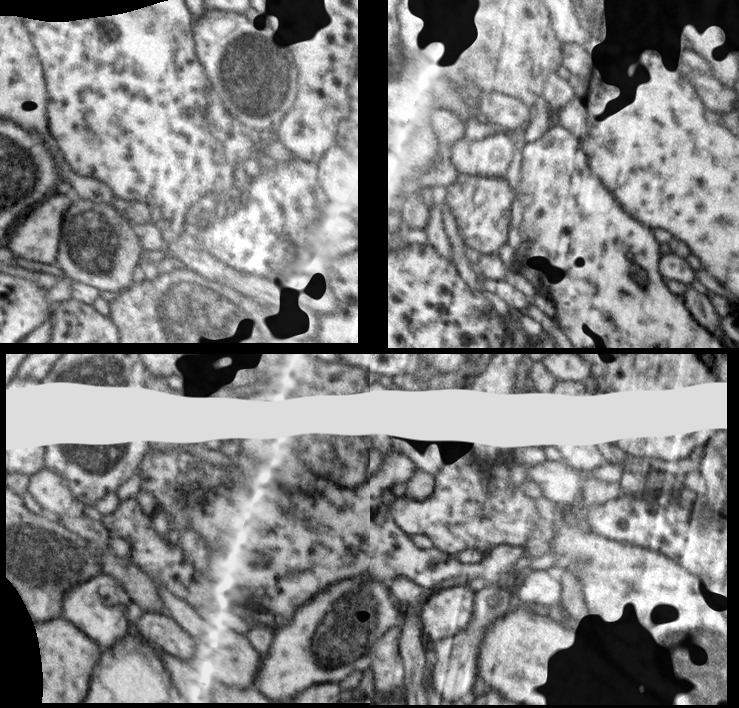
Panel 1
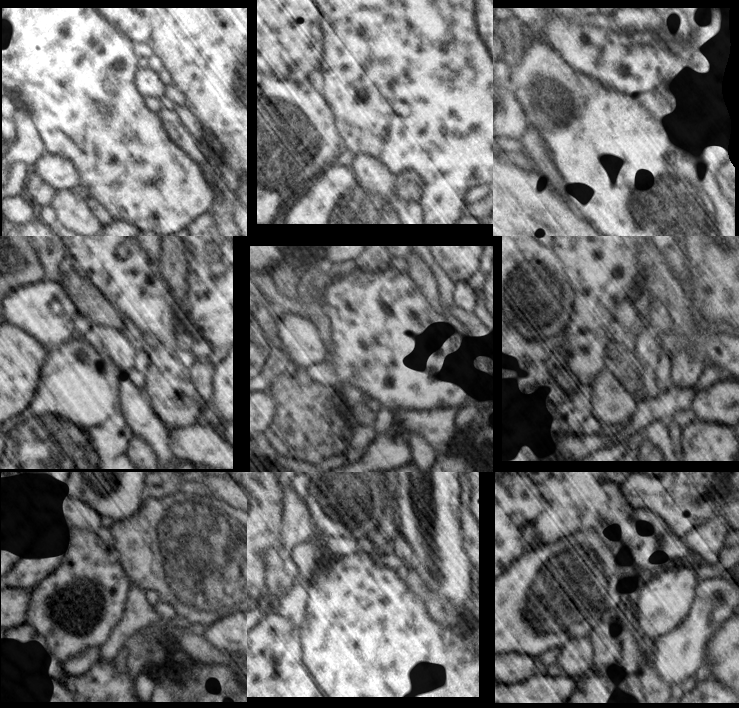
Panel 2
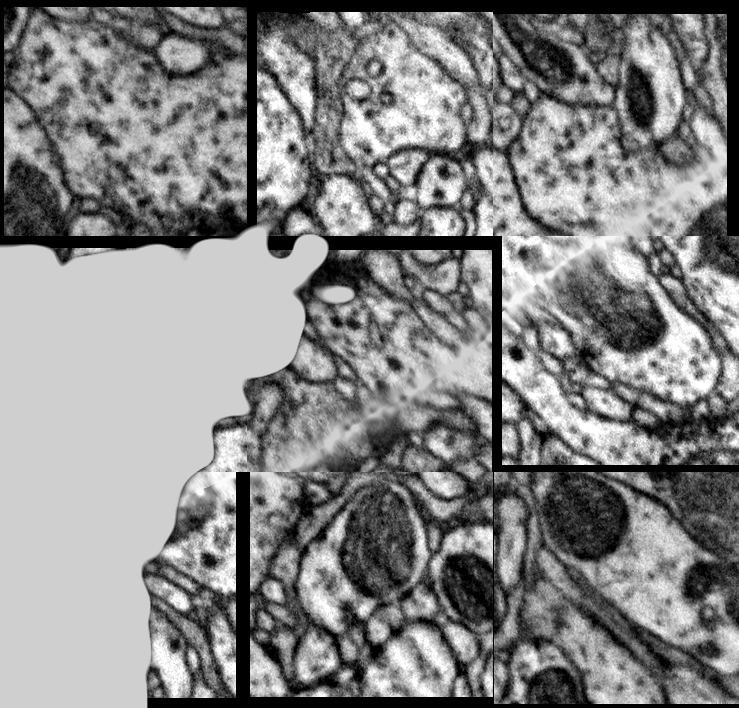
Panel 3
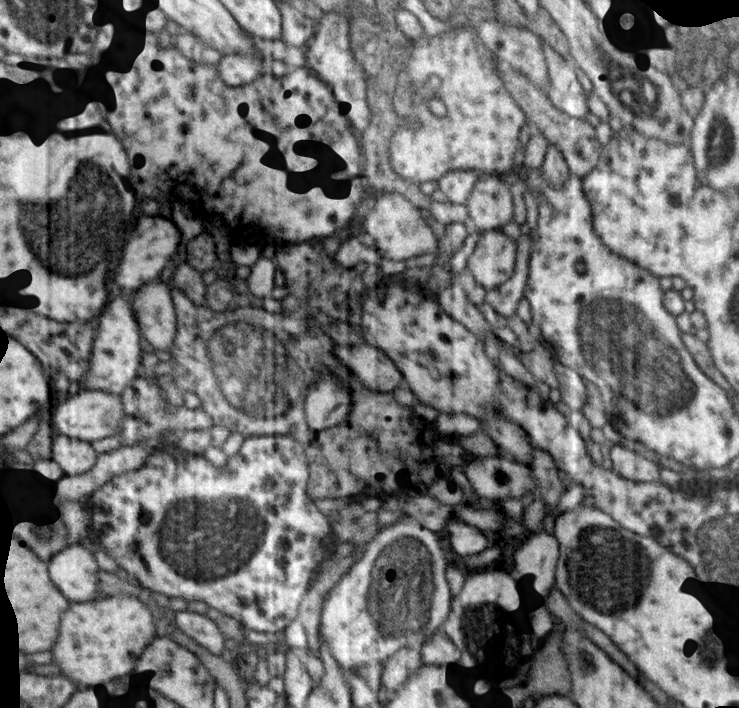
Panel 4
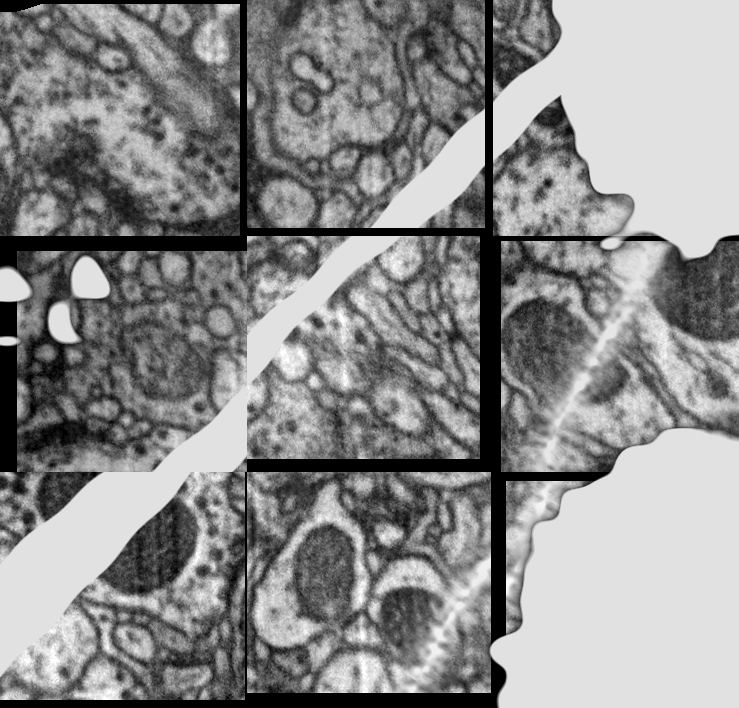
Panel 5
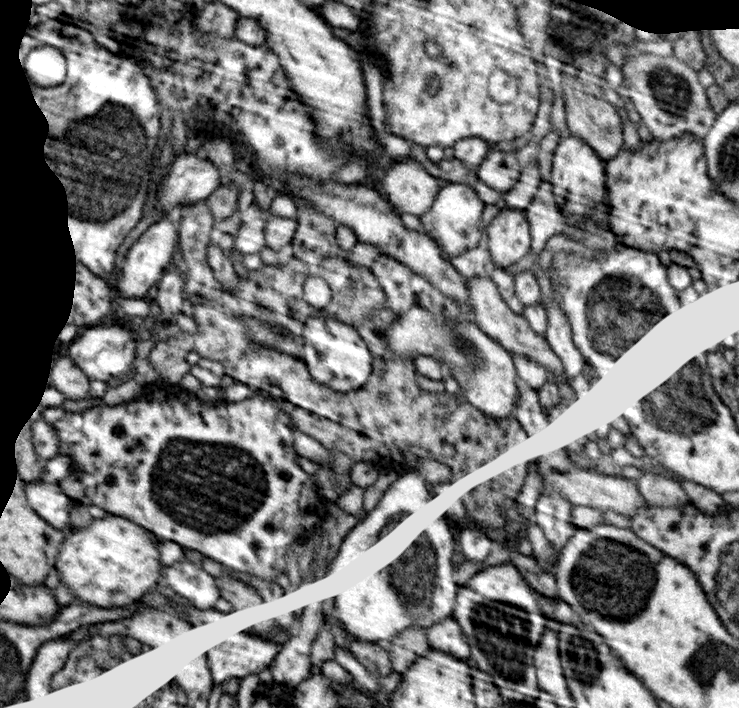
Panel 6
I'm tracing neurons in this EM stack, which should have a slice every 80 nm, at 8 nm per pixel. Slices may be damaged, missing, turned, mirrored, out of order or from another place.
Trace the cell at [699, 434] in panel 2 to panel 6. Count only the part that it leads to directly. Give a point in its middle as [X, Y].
[509, 236]

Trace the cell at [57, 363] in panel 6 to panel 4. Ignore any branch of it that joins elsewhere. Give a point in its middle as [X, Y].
[75, 457]

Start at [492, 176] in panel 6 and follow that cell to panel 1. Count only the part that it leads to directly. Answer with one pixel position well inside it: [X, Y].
[492, 157]

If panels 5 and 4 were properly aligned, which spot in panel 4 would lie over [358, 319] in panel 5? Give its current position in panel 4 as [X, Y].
[453, 331]

